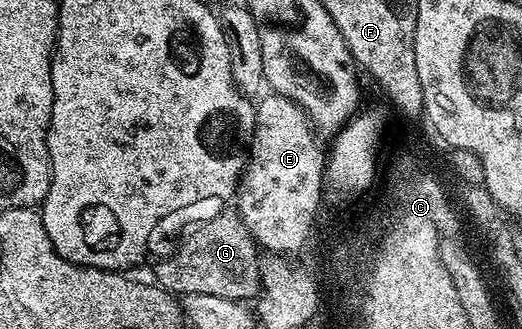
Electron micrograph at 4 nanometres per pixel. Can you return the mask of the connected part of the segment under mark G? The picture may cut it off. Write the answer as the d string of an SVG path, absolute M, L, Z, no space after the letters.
M237 212L218 213L207 219L203 225L198 225L178 245L178 250L171 257L166 257L154 269L153 280L159 289L175 295L195 293L196 295L220 295L220 299L232 299L245 302L246 297L253 298L259 292L259 246L238 218Z

